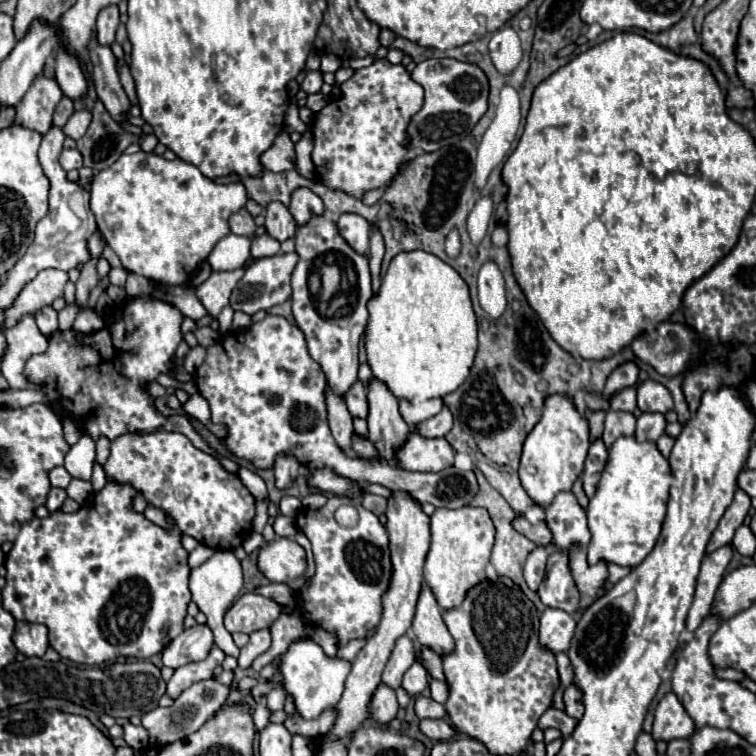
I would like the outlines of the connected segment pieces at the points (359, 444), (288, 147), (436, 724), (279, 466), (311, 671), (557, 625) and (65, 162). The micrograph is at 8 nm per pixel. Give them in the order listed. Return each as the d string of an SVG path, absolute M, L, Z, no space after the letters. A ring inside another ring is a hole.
M359 435L353 437L353 451L359 453L359 455L363 455L365 459L377 459L375 445L369 439L361 439Z
M281 131L275 137L275 143L259 157L259 163L263 163L267 171L289 171L293 169L293 159L295 159L293 141L289 139L287 131Z
M421 719L419 729L435 741L443 741L443 739L449 739L453 735L453 729L443 719Z
M281 455L281 457L277 457L273 471L275 471L275 487L283 491L283 489L289 489L293 485L293 481L297 479L299 463L291 455Z
M299 639L299 641L291 643L281 661L281 673L285 677L283 687L293 697L295 711L303 719L315 719L323 711L333 709L339 703L349 671L351 671L351 663L341 661L337 657L329 659L323 653L323 649L317 643L313 643L311 639Z
M545 609L539 627L539 645L551 653L565 653L575 631L575 617L561 609Z
M63 149L61 157L59 157L59 163L65 171L71 171L71 169L81 169L83 165L83 157L79 155L77 149Z

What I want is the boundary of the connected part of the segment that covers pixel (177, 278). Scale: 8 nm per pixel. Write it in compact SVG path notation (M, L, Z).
M133 153L121 155L111 167L97 173L91 181L91 211L97 219L97 229L105 237L107 245L117 253L121 265L149 281L173 287L183 285L185 277L191 277L207 259L215 243L231 233L229 217L247 203L247 191L241 181L235 183L215 183L205 177L193 163L183 159L167 161L155 153Z

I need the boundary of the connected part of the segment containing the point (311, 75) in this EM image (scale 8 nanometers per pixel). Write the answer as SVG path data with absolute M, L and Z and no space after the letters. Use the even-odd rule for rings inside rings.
M307 71L303 83L301 83L301 89L307 93L307 95L313 95L313 93L319 93L321 91L321 85L323 85L323 77L321 77L321 71Z

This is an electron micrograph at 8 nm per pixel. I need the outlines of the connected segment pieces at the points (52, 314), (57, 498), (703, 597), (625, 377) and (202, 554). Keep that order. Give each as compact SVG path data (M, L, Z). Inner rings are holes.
M45 307L35 315L35 321L43 335L53 335L57 331L57 311L53 307Z
M51 489L49 493L47 493L47 501L45 501L45 507L49 509L49 511L57 511L59 507L61 507L61 503L65 501L65 497L67 497L67 493L63 491L63 489Z
M727 543L727 547L719 547L711 555L703 557L701 571L697 577L695 599L693 599L693 605L687 615L687 631L695 631L699 627L699 623L705 619L705 615L709 613L715 589L723 579L723 573L725 573L727 563L731 561L731 555L733 555L733 547L731 547L731 543Z
M623 363L619 365L607 379L605 383L605 389L603 389L603 395L607 399L611 399L611 395L615 395L615 391L621 391L623 387L631 387L635 385L637 381L637 375L639 375L639 369L635 363Z
M197 545L197 547L191 551L191 555L189 555L189 565L191 565L191 567L199 567L199 565L205 563L213 553L215 553L215 551L213 551L211 547L207 547L207 545Z

